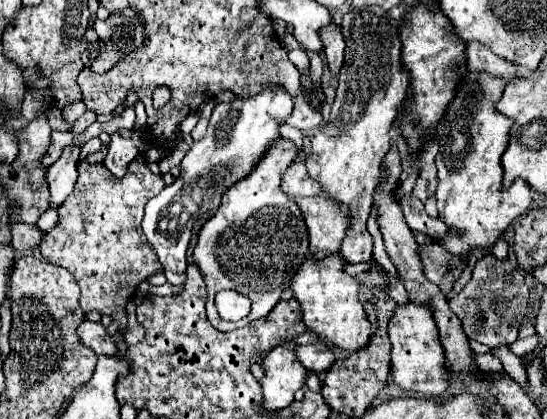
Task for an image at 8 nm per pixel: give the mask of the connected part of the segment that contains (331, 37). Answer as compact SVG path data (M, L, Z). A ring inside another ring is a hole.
M330 22L328 26L324 26L320 30L320 40L324 44L324 54L326 54L330 72L338 74L344 60L344 38L342 38L340 26L336 22Z

